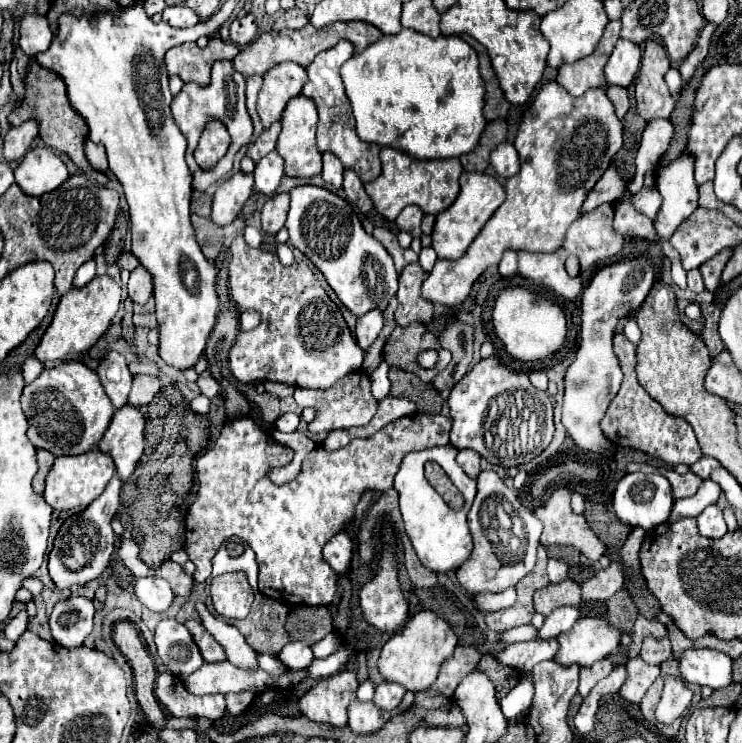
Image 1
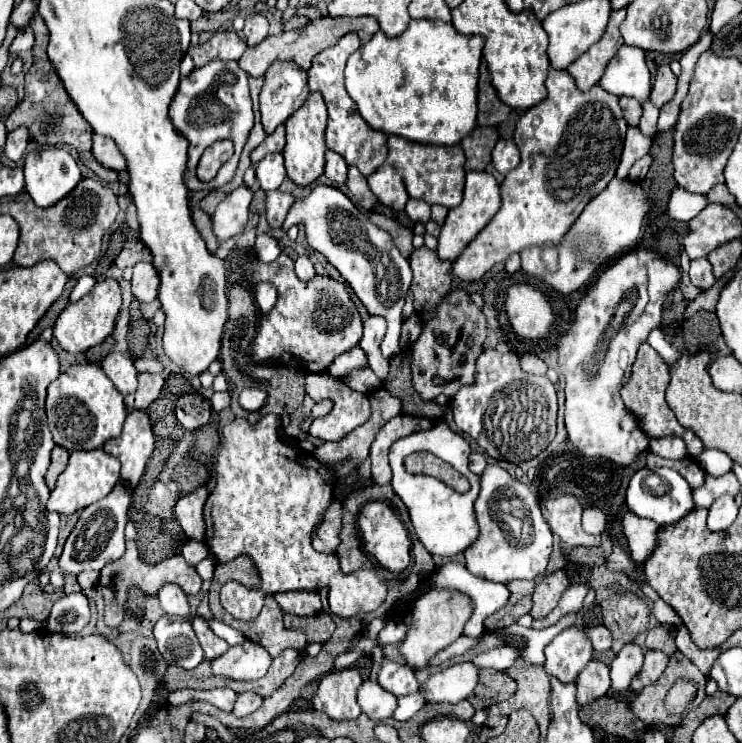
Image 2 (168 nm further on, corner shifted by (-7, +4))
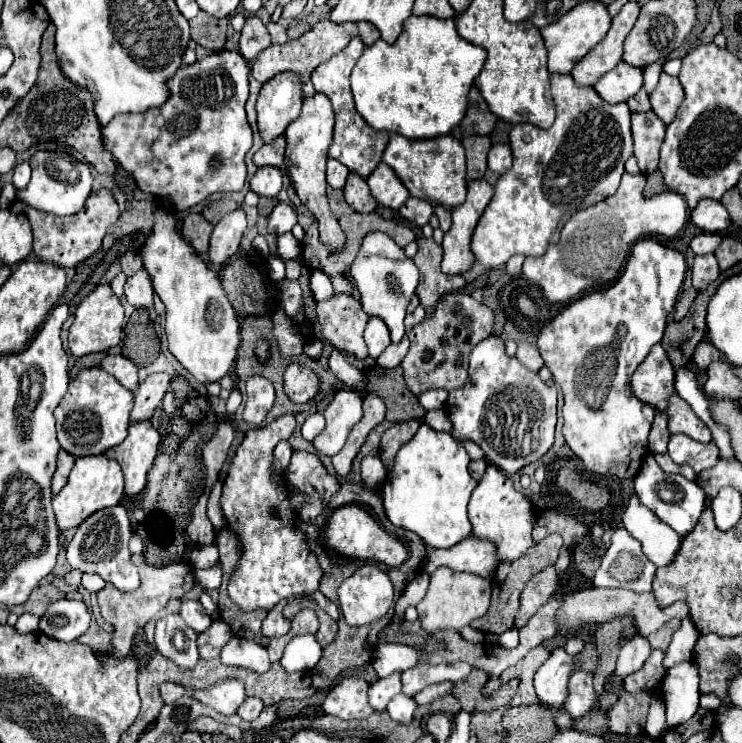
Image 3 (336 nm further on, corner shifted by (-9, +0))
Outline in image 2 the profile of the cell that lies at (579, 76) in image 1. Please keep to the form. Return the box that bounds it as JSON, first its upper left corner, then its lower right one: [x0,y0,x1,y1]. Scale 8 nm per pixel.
[566,9,626,91]

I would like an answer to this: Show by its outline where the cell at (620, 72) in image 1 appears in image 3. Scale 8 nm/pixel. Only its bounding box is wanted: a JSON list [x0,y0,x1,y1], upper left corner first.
[594,63,642,103]

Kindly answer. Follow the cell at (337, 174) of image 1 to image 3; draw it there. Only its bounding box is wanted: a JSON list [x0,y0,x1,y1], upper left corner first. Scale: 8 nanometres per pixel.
[284,93,350,251]

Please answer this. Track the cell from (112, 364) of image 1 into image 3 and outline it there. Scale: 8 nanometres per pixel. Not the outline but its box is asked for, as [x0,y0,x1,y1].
[100,355,138,391]

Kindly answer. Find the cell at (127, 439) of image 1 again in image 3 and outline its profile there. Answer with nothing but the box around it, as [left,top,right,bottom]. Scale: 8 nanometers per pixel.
[104,421,160,497]

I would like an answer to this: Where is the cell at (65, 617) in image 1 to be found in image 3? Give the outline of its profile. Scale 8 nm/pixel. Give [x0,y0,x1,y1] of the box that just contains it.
[40,599,90,641]

